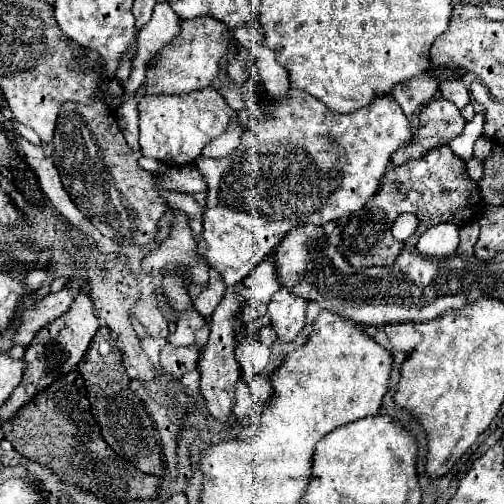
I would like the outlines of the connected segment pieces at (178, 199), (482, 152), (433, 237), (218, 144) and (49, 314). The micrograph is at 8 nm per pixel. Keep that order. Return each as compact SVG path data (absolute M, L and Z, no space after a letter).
M162 192L162 198L164 200L168 200L168 204L170 204L170 208L176 208L176 210L182 210L182 212L186 212L186 216L192 220L198 212L200 212L200 208L198 208L198 204L196 204L196 200L190 196L190 194L176 194L176 192Z
M486 136L478 138L474 144L474 158L482 162L482 160L490 158L490 154L492 154L492 138L486 138Z
M438 224L428 228L416 244L416 250L422 252L422 256L428 258L450 258L450 254L456 252L460 238L458 238L458 226L456 224Z
M234 121L228 126L227 131L217 139L205 146L201 152L204 157L226 157L234 152L239 146L241 137L241 128Z
M62 288L56 294L48 294L46 298L36 300L32 306L24 308L22 316L20 316L20 324L16 326L16 332L12 334L12 342L14 344L24 344L28 346L34 338L34 334L46 326L48 322L52 322L54 318L58 318L62 312L66 312L72 304L72 292Z

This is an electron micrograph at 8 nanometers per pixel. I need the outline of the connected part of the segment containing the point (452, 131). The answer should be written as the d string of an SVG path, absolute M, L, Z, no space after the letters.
M432 100L426 108L420 112L420 126L414 134L414 142L402 150L398 150L392 156L392 162L396 166L408 162L410 158L420 158L428 150L436 146L450 144L456 136L464 132L466 120L460 114L460 110L452 108L452 102L448 100Z

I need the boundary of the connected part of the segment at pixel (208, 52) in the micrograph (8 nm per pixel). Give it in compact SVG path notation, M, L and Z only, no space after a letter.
M200 16L182 22L180 36L164 46L150 62L146 70L146 86L148 92L166 92L166 94L182 94L194 92L212 86L218 80L220 62L230 54L230 50L238 48L238 40L232 30L218 22L212 16Z

